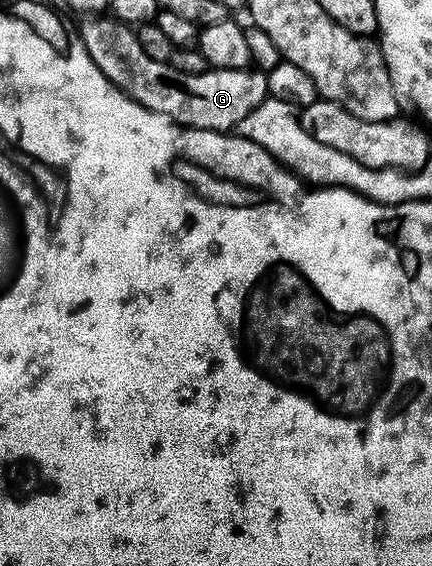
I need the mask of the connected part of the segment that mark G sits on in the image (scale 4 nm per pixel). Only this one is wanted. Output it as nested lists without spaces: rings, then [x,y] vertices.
[[[89,17],[85,24],[79,28],[79,34],[83,45],[87,49],[87,53],[91,57],[91,61],[95,61],[95,65],[103,72],[108,79],[112,81],[115,86],[121,91],[125,92],[130,99],[134,99],[139,105],[143,105],[149,111],[154,111],[160,115],[166,115],[172,123],[180,123],[182,127],[197,127],[200,131],[219,131],[222,133],[228,132],[230,129],[236,128],[239,121],[243,121],[243,117],[247,117],[247,113],[251,113],[251,109],[255,109],[255,105],[259,105],[269,95],[269,76],[264,71],[258,71],[256,69],[246,69],[244,71],[218,71],[216,69],[210,69],[199,73],[179,73],[179,69],[175,69],[169,63],[163,61],[154,61],[151,57],[147,57],[147,53],[143,53],[143,45],[139,45],[137,40],[137,32],[132,26],[126,25],[116,18],[108,17],[109,19],[101,19],[105,17]]]

